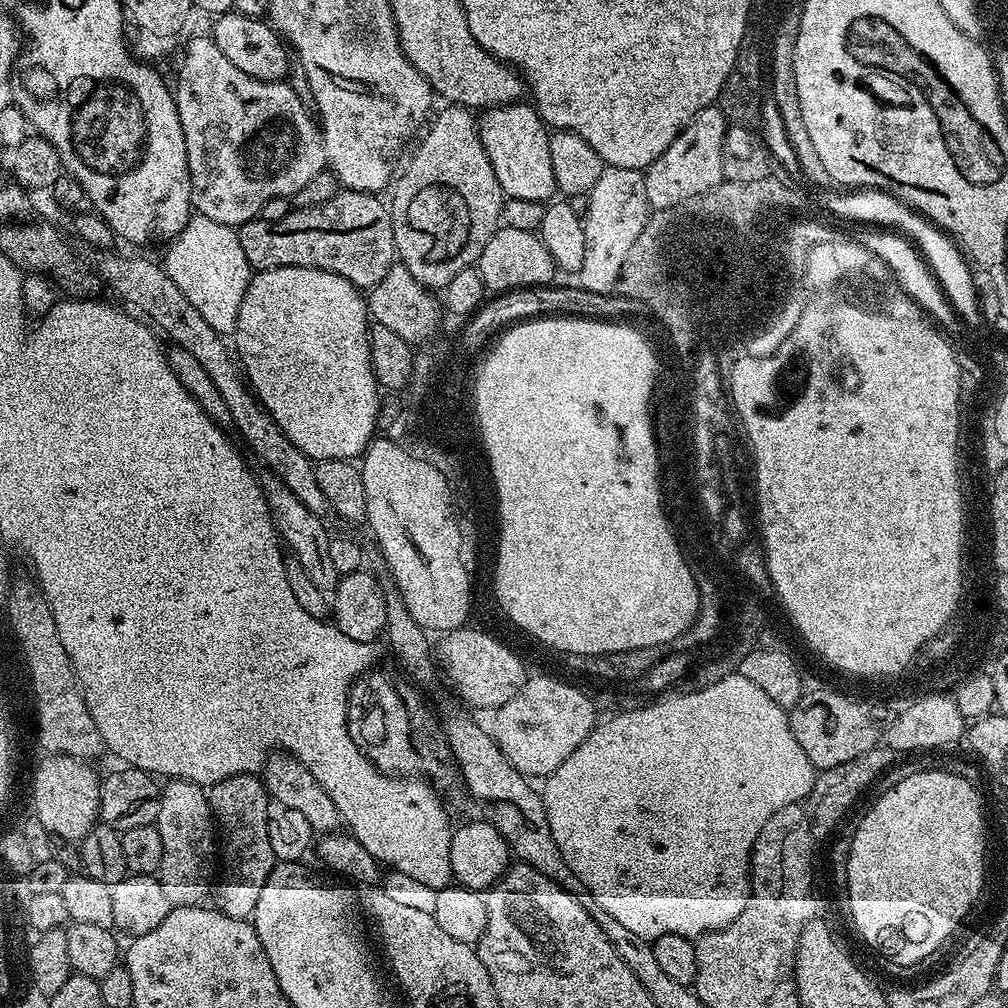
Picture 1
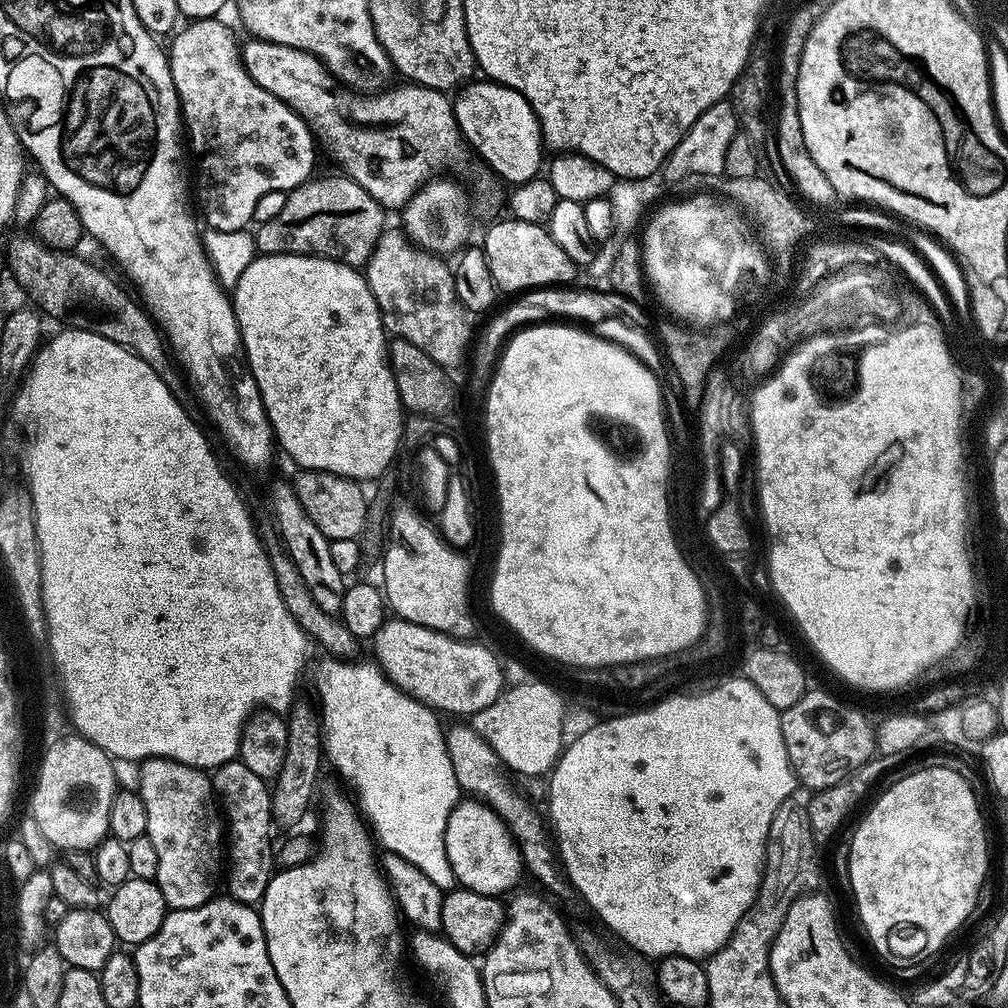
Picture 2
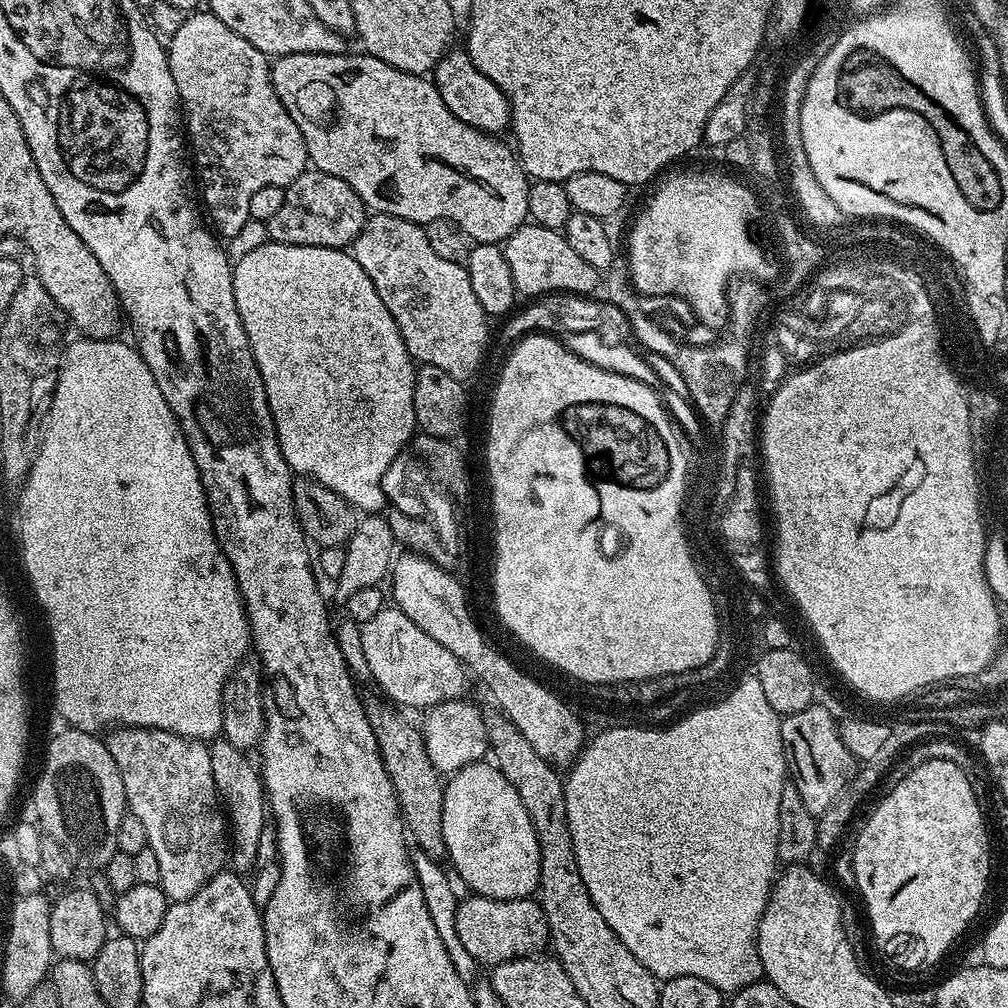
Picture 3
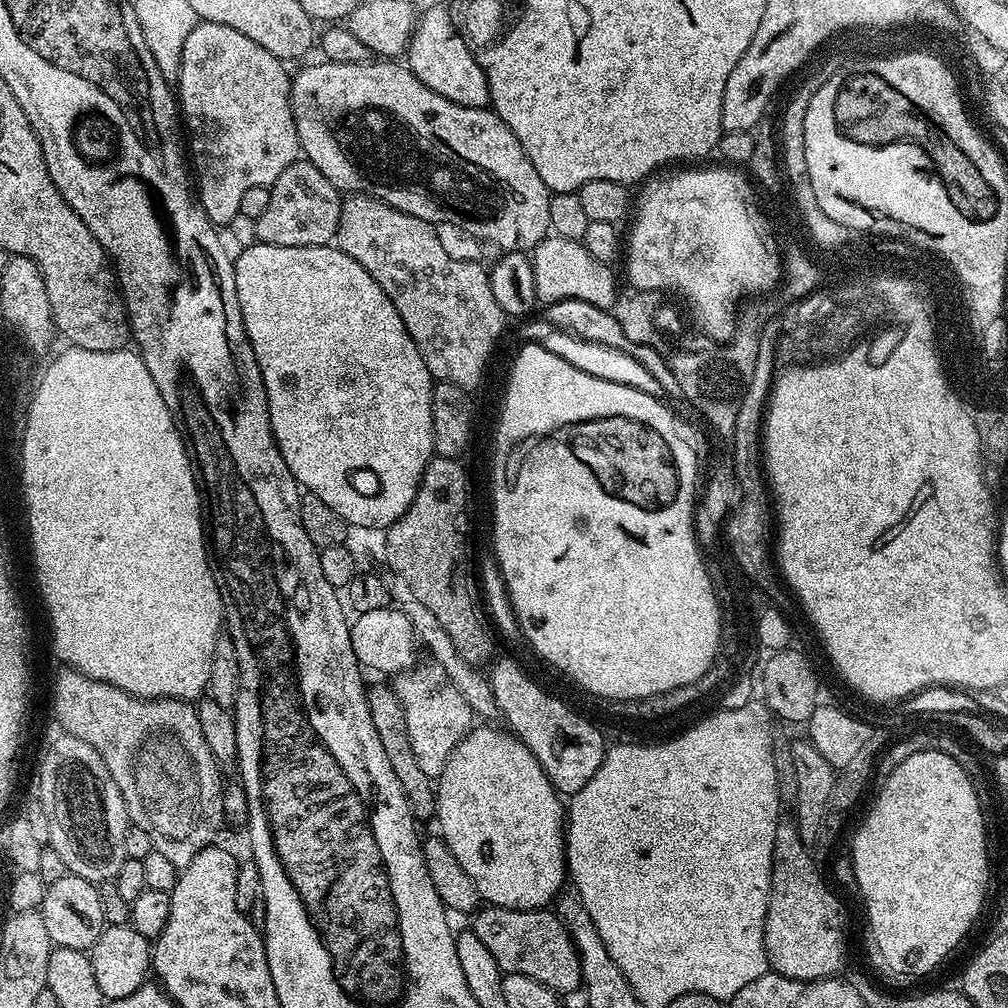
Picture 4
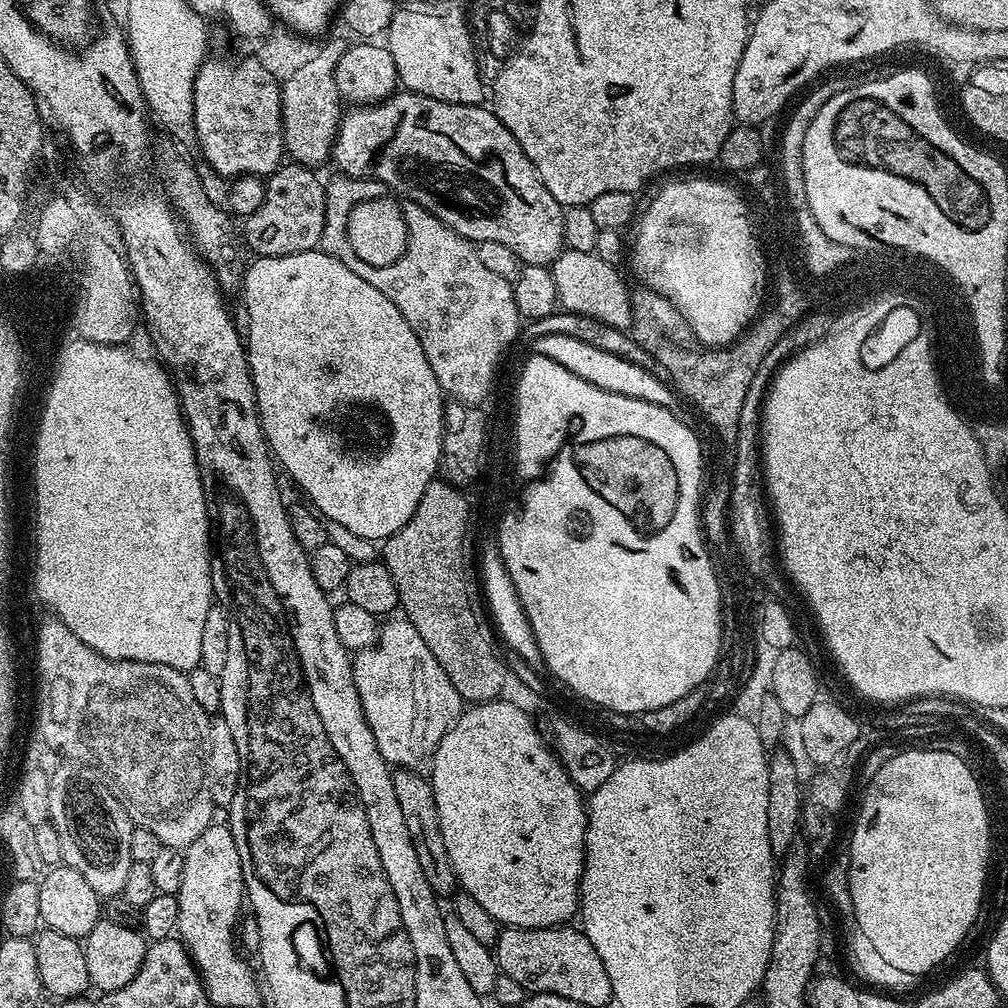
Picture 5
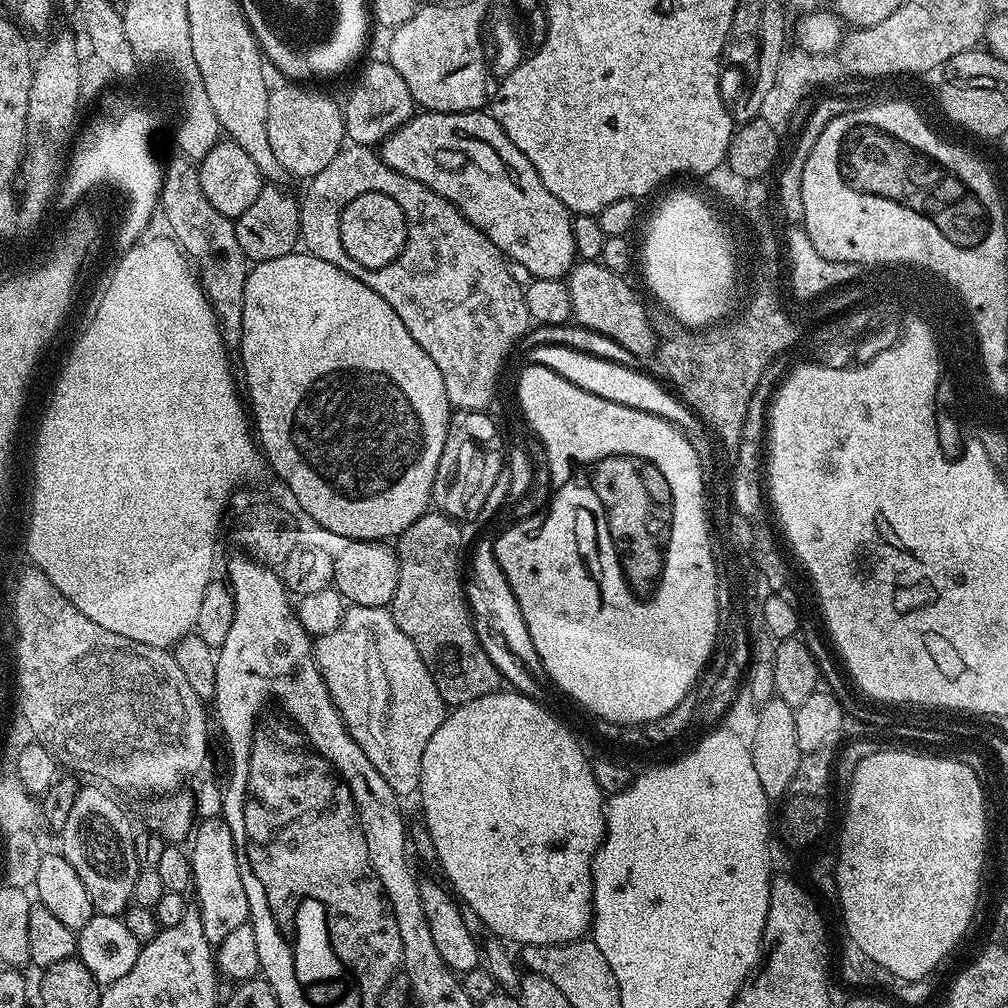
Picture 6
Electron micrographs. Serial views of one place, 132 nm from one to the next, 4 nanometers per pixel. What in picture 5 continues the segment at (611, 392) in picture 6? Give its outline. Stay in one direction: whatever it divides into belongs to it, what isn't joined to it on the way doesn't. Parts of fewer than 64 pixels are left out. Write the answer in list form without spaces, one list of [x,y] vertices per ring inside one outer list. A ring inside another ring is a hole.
[[[550,334],[550,338],[538,338],[530,346],[531,351],[537,356],[545,356],[558,366],[570,370],[578,378],[590,382],[607,392],[620,394],[626,398],[638,398],[641,403],[659,402],[663,406],[677,406],[678,396],[664,380],[654,378],[654,374],[646,374],[638,366],[631,362],[625,362],[622,358],[614,358],[611,354],[605,354],[594,347],[586,346],[586,342],[578,342],[578,338],[565,338],[558,334]]]

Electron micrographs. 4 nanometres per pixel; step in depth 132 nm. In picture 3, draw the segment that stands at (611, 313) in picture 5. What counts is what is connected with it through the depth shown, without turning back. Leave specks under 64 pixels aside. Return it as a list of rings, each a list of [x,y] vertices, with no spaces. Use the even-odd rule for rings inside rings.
[[[525,222],[518,231],[510,234],[510,238],[504,241],[502,247],[506,266],[510,266],[510,278],[514,278],[514,286],[521,297],[534,296],[530,298],[540,298],[551,293],[592,294],[596,292],[594,291],[595,288],[598,288],[601,283],[601,273],[594,266],[590,266],[590,262],[584,261],[570,247],[570,242],[566,242],[563,231],[546,230],[546,226]]]

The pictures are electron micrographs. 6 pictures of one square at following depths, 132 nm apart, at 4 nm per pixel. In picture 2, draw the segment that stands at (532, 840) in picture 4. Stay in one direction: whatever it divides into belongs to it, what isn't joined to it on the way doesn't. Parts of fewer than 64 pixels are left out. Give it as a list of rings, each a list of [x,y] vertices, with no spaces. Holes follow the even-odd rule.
[[[464,798],[456,805],[450,814],[446,826],[446,858],[450,858],[450,866],[456,875],[457,885],[469,888],[483,896],[503,897],[503,892],[511,893],[520,880],[520,872],[525,871],[524,860],[520,857],[520,848],[516,844],[516,837],[508,829],[508,824],[495,810],[476,798]]]

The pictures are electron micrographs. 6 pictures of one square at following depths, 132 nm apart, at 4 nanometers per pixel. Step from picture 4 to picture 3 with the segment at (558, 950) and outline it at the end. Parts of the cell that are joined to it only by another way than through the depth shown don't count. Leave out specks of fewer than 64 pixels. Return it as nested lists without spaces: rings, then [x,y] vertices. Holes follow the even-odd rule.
[[[469,894],[459,901],[455,915],[462,947],[480,966],[495,966],[502,962],[520,960],[524,956],[536,956],[550,944],[546,914],[535,899],[495,900],[485,896]]]

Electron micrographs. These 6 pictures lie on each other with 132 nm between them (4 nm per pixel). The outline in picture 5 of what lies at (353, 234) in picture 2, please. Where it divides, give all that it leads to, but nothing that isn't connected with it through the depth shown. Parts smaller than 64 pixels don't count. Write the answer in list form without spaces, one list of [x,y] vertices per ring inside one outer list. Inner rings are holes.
[[[284,162],[267,177],[261,206],[243,221],[242,240],[249,253],[252,251],[256,256],[289,256],[320,248],[326,222],[326,184],[316,175],[304,164]]]

